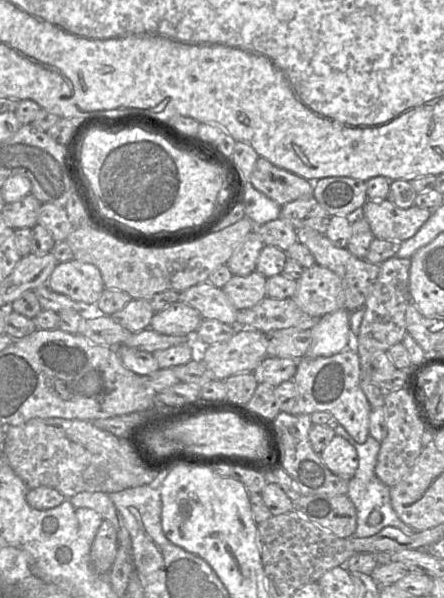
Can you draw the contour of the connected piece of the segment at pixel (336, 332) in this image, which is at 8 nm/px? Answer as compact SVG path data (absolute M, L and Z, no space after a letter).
M340 309L326 314L311 328L312 343L306 357L329 357L347 348L356 350L350 327L350 312Z

